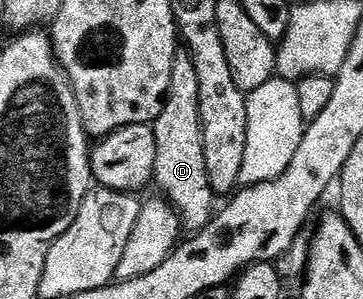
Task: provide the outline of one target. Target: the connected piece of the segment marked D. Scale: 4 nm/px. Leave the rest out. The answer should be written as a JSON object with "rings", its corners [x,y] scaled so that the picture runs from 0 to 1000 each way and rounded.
{"rings":[[[488,171],[446,381],[435,381],[419,431],[435,488],[435,528],[424,528],[427,625],[452,639],[444,642],[449,666],[493,716],[499,753],[521,779],[545,776],[584,739],[590,645],[567,582],[562,411],[551,405],[545,355],[545,244],[534,237],[534,207],[515,171]]]}

